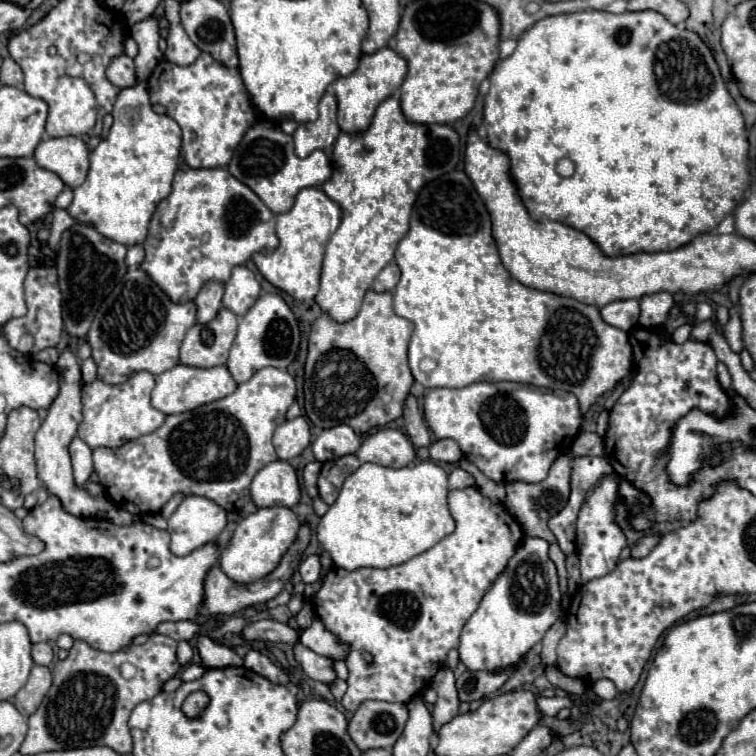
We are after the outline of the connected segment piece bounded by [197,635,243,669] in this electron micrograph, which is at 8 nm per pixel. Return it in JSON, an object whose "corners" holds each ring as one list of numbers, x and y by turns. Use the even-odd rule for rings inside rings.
{"corners":[[199,635,199,655,201,655,201,661,207,665,207,667,239,667,243,665,243,659,233,651,233,649,227,649,223,645,217,645,213,639,209,639,207,635]]}

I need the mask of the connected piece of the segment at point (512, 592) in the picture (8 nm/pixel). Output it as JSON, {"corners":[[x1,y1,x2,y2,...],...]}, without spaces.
{"corners":[[523,537,517,553,483,595,477,611,461,633,459,657,471,671,507,669,543,639,547,629,563,615,557,567,549,559,549,543,541,537]]}

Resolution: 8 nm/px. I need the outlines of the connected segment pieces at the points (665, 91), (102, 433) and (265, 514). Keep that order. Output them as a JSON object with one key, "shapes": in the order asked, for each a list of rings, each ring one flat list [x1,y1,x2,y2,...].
{"shapes":[[[577,11,567,15,553,15,537,21,523,33,511,57,499,61,489,75,491,87,484,98,483,125,491,147,503,149,511,159,511,175,517,183,519,197,533,219,559,221,577,231,583,231,601,253,607,257,631,255,631,253,655,253,673,251,689,243,701,233,713,231,725,215,729,215,749,185,747,173,747,137,743,115,729,95,719,67,711,55,711,49,693,33,669,23,657,11,639,13,607,13,607,11]],[[147,371,135,373,125,385,113,387,99,379,83,387,83,421,79,423,79,437,91,447,121,447,125,441,153,433,165,421,165,415,151,407,149,397,155,377]],[[287,507,257,509,255,513,247,515,237,523,227,547,221,551,219,567,235,583,249,585,253,581,259,581,279,565,289,545,293,545,293,541,297,539,297,531,299,531,299,519,291,509]]]}

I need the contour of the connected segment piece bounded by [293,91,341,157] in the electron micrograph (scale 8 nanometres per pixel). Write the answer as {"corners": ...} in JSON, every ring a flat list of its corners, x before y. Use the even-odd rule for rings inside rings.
{"corners":[[327,91,319,103,319,119,301,123,293,133,297,157,307,157,317,149,333,147,341,129,337,125,337,99,333,91]]}

